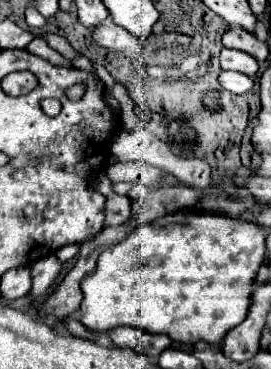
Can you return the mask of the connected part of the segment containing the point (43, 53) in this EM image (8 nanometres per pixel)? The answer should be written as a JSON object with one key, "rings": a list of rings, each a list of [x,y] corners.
{"rings":[[[35,37],[27,45],[26,49],[30,53],[38,55],[54,65],[74,68],[71,61],[65,59],[60,53],[49,47],[47,42],[42,37]]]}

